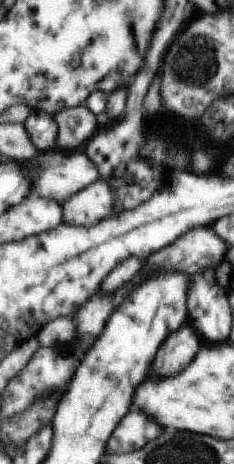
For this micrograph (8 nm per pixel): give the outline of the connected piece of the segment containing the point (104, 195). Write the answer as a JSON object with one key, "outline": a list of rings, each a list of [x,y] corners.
{"outline":[[[99,180],[62,203],[63,223],[83,227],[98,224],[113,215],[116,204],[116,190]]]}

